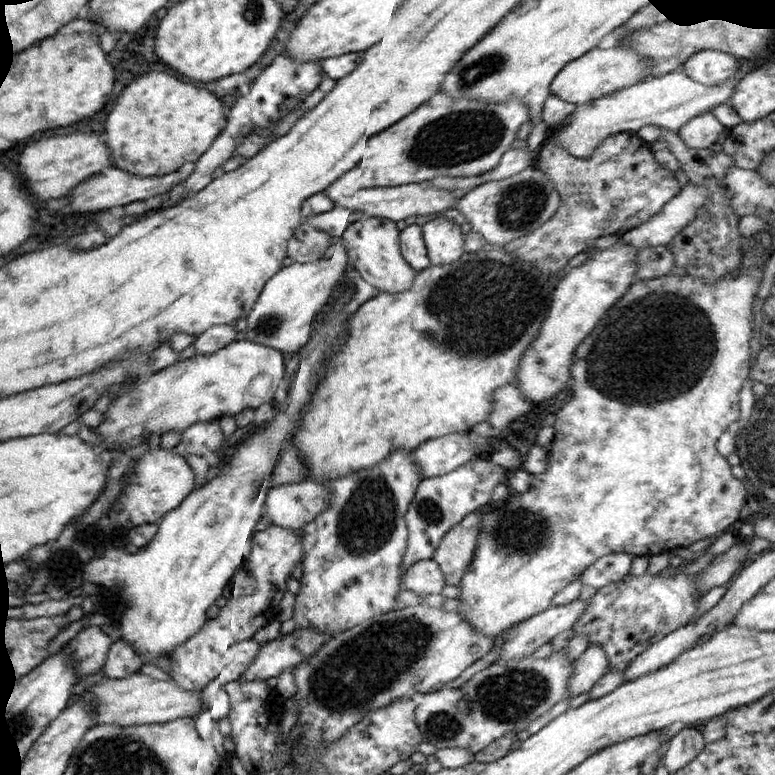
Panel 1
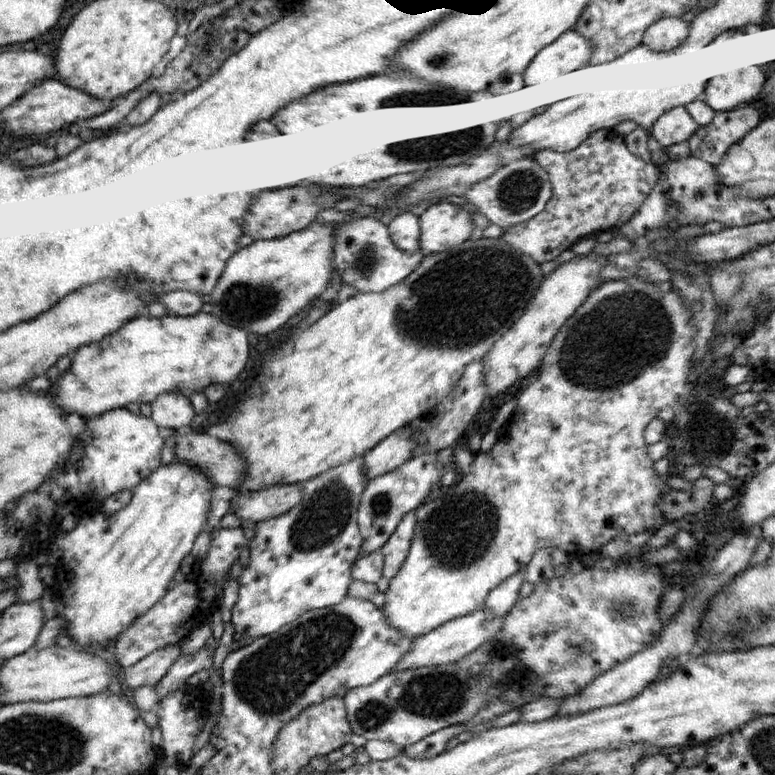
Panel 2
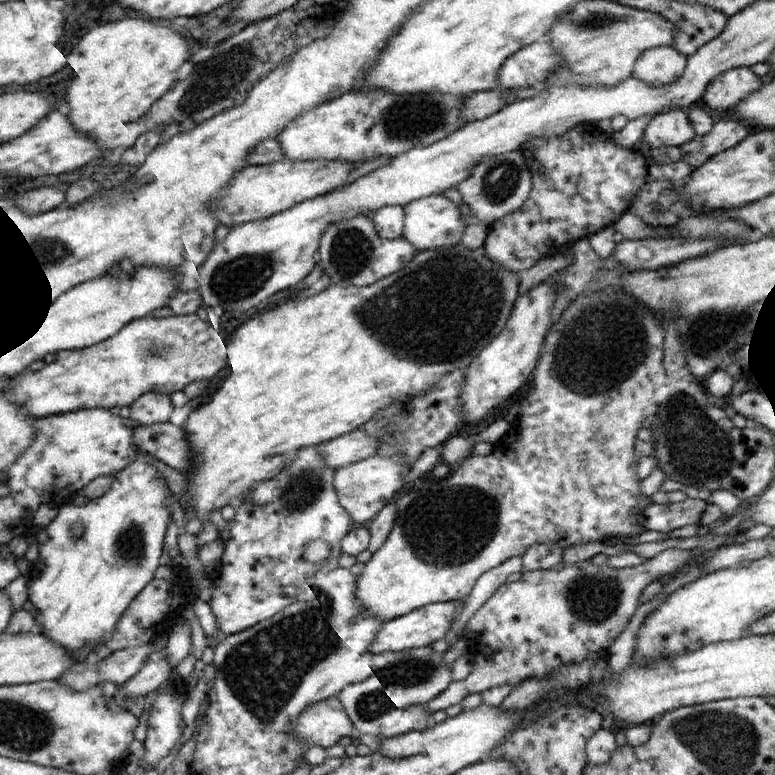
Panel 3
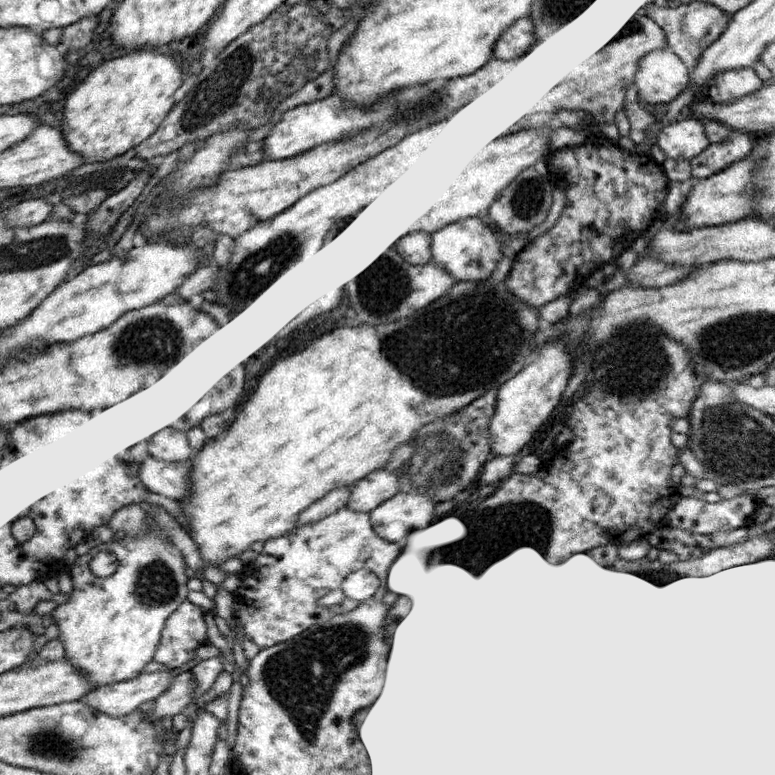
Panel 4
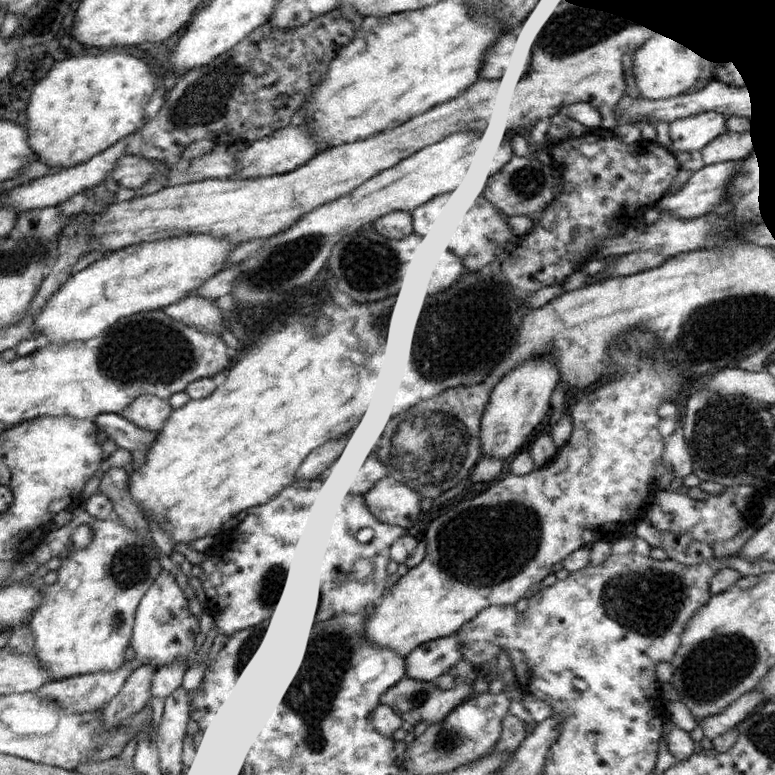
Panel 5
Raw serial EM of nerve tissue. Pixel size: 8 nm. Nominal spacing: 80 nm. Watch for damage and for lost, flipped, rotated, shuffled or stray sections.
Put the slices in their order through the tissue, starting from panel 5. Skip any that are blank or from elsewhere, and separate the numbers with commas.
5, 4, 3, 2, 1

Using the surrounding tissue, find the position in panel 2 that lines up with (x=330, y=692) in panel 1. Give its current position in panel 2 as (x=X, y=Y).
(x=264, y=684)

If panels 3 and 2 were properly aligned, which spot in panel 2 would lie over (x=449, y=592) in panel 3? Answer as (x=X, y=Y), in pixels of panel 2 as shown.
(x=460, y=610)

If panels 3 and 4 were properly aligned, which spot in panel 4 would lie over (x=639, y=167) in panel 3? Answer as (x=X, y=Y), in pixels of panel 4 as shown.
(x=653, y=179)

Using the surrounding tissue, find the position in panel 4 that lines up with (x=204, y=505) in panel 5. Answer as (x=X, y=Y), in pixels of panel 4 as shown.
(x=221, y=541)

